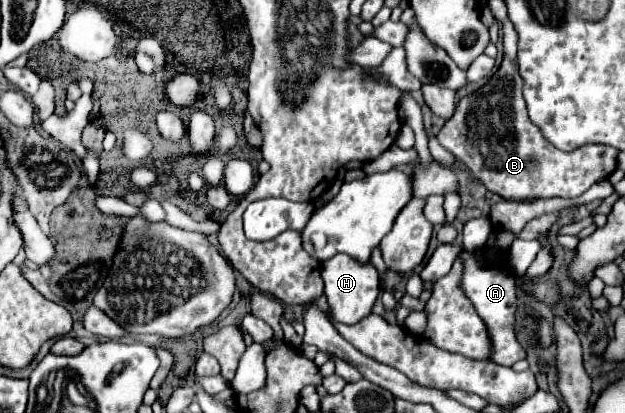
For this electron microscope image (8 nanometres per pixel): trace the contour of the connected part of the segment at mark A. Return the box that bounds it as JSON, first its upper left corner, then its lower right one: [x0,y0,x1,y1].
[462,251,526,365]

